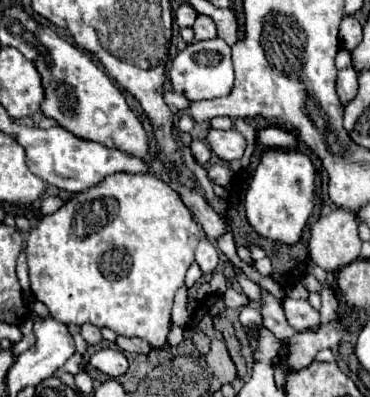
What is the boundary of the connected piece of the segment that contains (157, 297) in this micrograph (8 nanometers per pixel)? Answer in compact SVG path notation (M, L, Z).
M111 174L111 178L105 178L99 182L99 186L91 186L91 190L83 190L79 194L73 194L55 214L43 216L35 228L31 228L29 240L25 244L27 250L27 264L29 264L29 280L31 280L31 292L35 300L43 302L49 308L49 314L67 326L83 326L83 324L95 324L95 326L107 326L115 334L125 338L143 338L145 342L151 342L151 348L165 350L167 348L167 334L171 328L171 306L175 292L185 284L185 272L193 264L193 250L197 242L201 240L203 228L193 220L189 208L181 202L179 194L173 192L165 182L161 182L153 174Z

